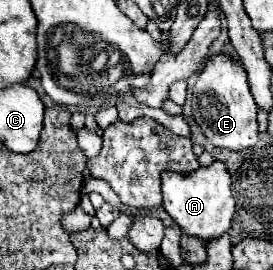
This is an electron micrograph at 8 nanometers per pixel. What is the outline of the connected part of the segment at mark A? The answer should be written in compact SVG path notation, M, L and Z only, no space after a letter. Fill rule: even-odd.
M215 160L211 166L201 166L193 172L161 172L163 180L163 208L189 236L211 240L229 232L235 218L235 198L231 194L231 174L223 162Z

